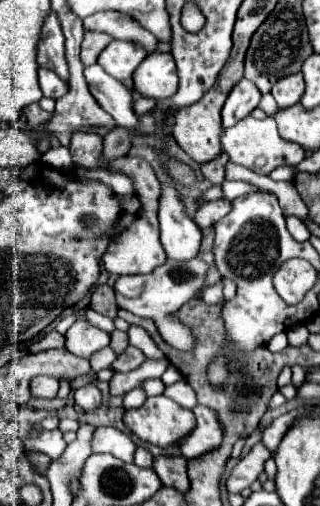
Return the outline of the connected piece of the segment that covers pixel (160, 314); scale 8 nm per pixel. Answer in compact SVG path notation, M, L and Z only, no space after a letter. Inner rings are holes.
M202 259L194 261L170 261L154 271L154 275L129 275L120 276L113 288L116 296L116 303L120 309L126 309L138 317L150 317L156 321L162 338L178 351L192 351L196 339L192 337L190 329L174 317L174 311L178 311L184 303L188 303L204 285L208 265ZM138 279L138 281L136 281Z

